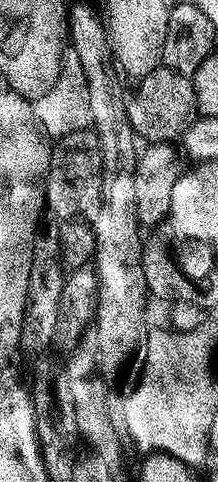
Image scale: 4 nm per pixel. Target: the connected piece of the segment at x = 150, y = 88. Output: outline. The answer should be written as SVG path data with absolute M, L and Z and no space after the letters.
M160 65L141 79L137 87L137 93L128 100L127 112L140 140L150 144L174 142L198 119L199 106L190 76Z

